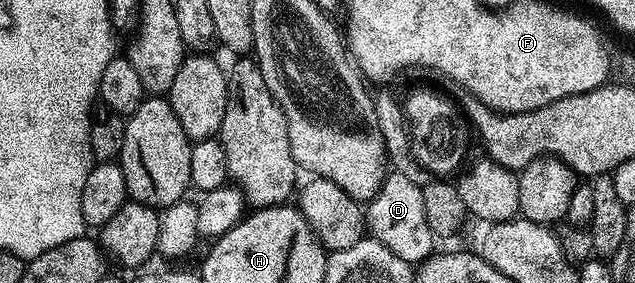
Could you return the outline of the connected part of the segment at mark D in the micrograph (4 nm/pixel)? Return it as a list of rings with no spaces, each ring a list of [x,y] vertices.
[[[401,171],[387,172],[382,190],[364,209],[364,229],[375,241],[384,243],[392,255],[400,255],[411,267],[417,266],[435,252],[436,238],[428,219],[424,216],[422,185],[414,182],[411,174]]]

